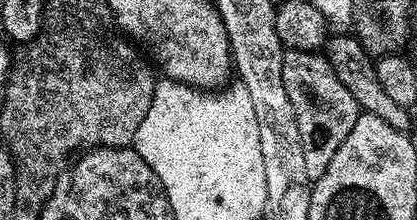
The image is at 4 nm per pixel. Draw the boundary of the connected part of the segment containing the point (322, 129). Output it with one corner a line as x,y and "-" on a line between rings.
285,49
283,87
287,87
287,95
299,123
307,175
310,182
318,181
327,171
331,159
335,159
335,151
339,151
343,139
347,139
351,127
355,127
359,112
357,104
355,99
351,99
351,91
347,91
343,83
339,83
339,75
335,75
328,56
317,51
308,53
298,49

